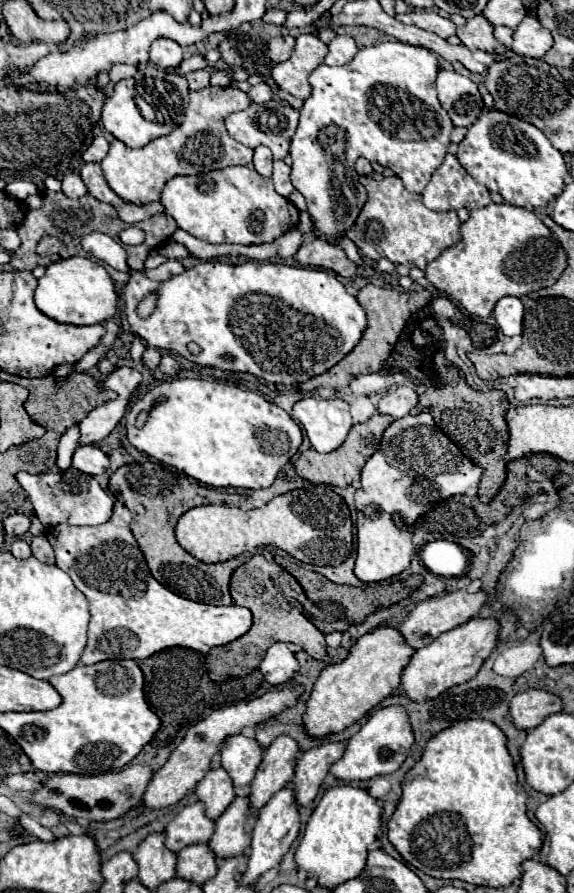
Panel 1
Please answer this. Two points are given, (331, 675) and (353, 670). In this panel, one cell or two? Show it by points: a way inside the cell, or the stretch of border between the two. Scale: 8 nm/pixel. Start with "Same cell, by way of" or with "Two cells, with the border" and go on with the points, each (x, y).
Same cell, by way of (342, 671)

